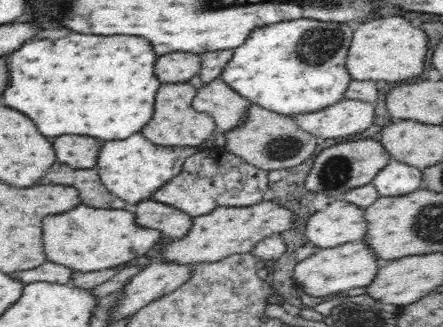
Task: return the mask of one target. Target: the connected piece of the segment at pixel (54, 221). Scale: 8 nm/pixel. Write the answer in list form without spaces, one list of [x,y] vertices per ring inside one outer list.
[[[78,205],[62,215],[48,215],[44,219],[44,251],[46,259],[66,265],[74,271],[100,271],[122,265],[130,259],[142,257],[154,248],[162,237],[160,231],[140,227],[136,215],[128,211],[108,211]]]

